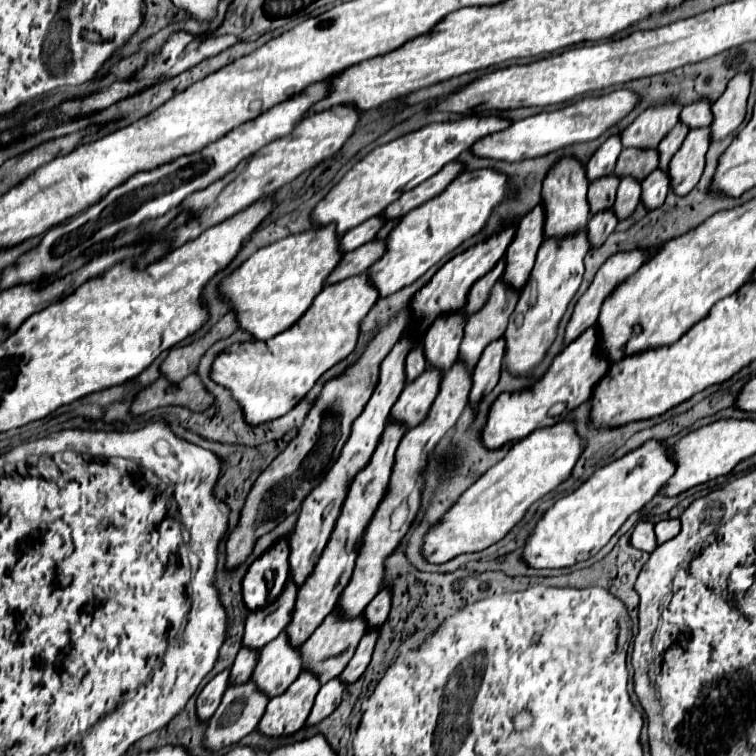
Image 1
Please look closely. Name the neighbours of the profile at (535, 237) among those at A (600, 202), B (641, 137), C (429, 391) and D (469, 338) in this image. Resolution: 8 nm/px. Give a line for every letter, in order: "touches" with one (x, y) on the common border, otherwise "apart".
A: apart
B: apart
C: apart
D: touches (509, 287)

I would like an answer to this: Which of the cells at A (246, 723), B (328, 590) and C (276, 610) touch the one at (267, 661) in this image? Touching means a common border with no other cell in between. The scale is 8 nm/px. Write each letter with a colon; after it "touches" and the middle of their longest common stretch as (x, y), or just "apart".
A: touches (259, 688)
B: touches (290, 640)
C: touches (272, 639)

